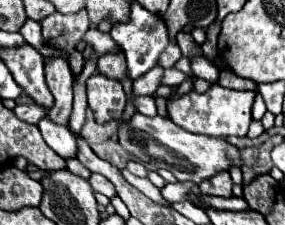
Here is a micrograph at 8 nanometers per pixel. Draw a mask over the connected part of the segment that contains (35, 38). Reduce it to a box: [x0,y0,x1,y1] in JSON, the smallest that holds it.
[20,19,58,57]

